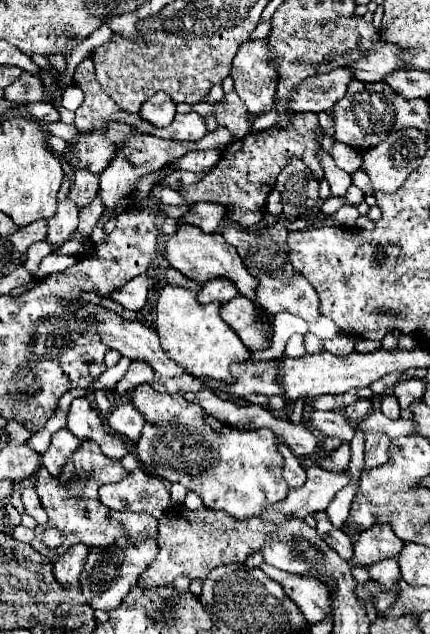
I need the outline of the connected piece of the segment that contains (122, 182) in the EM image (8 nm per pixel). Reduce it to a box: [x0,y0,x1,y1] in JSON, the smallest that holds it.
[100,122,232,216]

